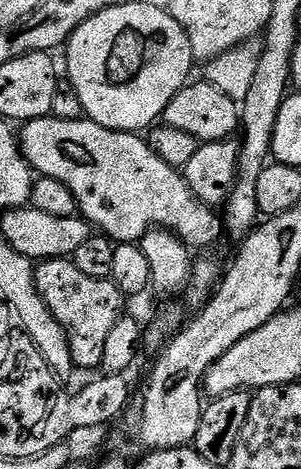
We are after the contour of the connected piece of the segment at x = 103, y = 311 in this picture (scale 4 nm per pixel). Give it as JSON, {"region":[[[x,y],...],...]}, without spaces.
{"region":[[[68,258],[39,261],[34,268],[34,281],[36,293],[68,336],[73,365],[77,369],[99,369],[106,337],[114,322],[118,322],[126,312],[126,298],[122,290],[118,290],[110,279],[99,280],[82,274],[82,270],[78,270],[78,266],[74,266]]]}

